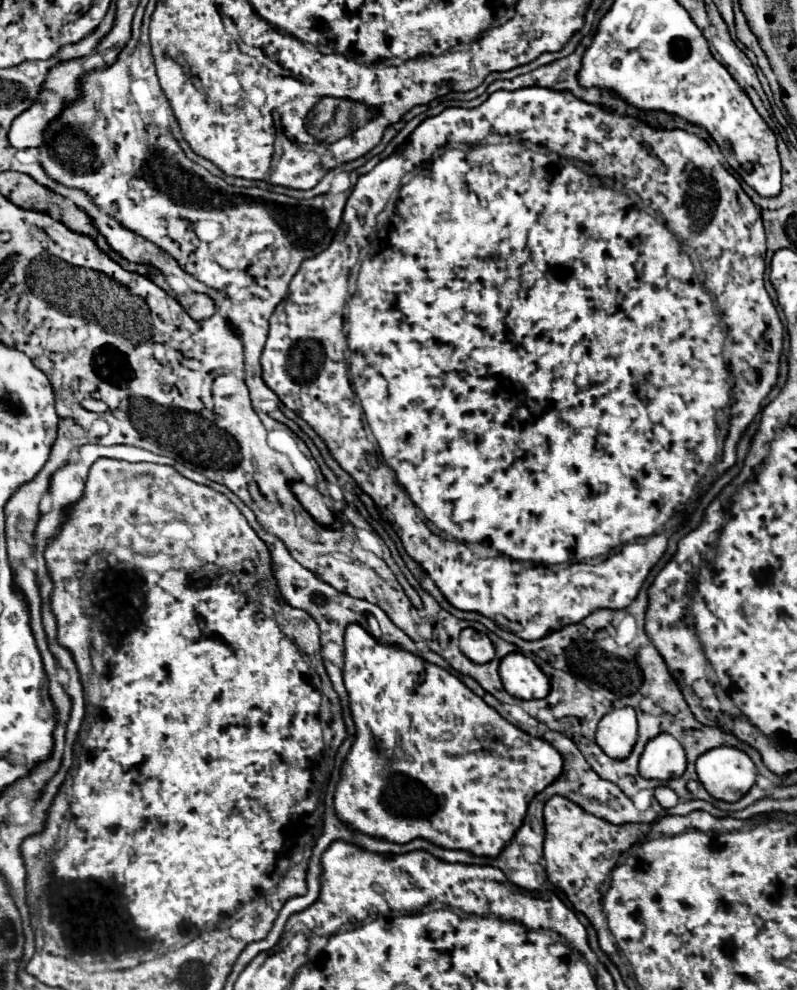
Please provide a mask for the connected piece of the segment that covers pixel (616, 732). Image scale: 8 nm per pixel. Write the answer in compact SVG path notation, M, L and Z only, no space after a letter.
M630 706L614 708L612 712L604 714L598 722L596 744L614 760L626 758L630 754L638 736L636 712Z

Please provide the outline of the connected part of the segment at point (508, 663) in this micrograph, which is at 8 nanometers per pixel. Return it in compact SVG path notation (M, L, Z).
M512 652L500 660L500 678L504 690L520 700L544 698L550 690L550 682L544 672L532 662L532 658Z

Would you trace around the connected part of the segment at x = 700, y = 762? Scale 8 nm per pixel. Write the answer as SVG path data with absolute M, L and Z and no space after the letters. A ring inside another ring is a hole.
M716 746L696 760L696 772L706 790L726 802L740 800L756 782L750 756L734 746Z

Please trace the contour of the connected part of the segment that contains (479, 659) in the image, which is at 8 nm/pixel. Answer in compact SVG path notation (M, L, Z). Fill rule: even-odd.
M464 628L460 632L460 650L476 664L490 662L494 658L494 646L490 638L486 634L476 632L474 628Z

